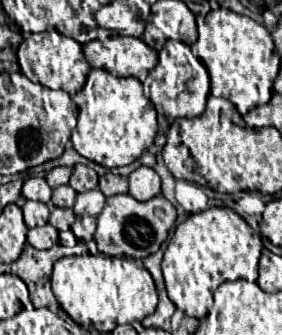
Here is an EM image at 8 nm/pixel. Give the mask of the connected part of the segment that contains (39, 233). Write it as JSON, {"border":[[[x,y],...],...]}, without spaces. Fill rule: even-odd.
{"border":[[[47,223],[41,228],[31,228],[27,232],[27,242],[37,250],[47,250],[59,240],[59,232],[56,228]]]}

